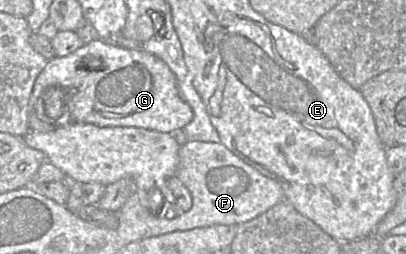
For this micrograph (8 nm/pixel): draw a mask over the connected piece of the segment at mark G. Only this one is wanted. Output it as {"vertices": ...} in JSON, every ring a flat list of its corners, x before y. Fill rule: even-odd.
{"vertices":[[99,39,84,44,67,56,48,60,34,83,29,100,29,129,40,133,70,121,175,133,192,119,193,111,181,98,176,77,162,59,148,52,109,45],[42,93,46,96,44,104,52,104,52,110,59,113,55,123,43,121,42,107,37,111,34,107]]}

